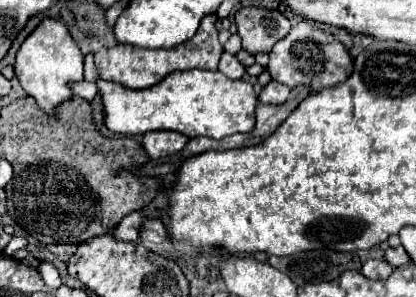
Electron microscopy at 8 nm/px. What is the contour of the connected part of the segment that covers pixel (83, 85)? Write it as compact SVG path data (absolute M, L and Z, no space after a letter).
M79 81L79 83L73 85L73 89L75 89L75 95L77 95L77 97L83 97L83 99L87 99L87 101L93 101L95 95L97 95L97 85L95 85L95 83Z

